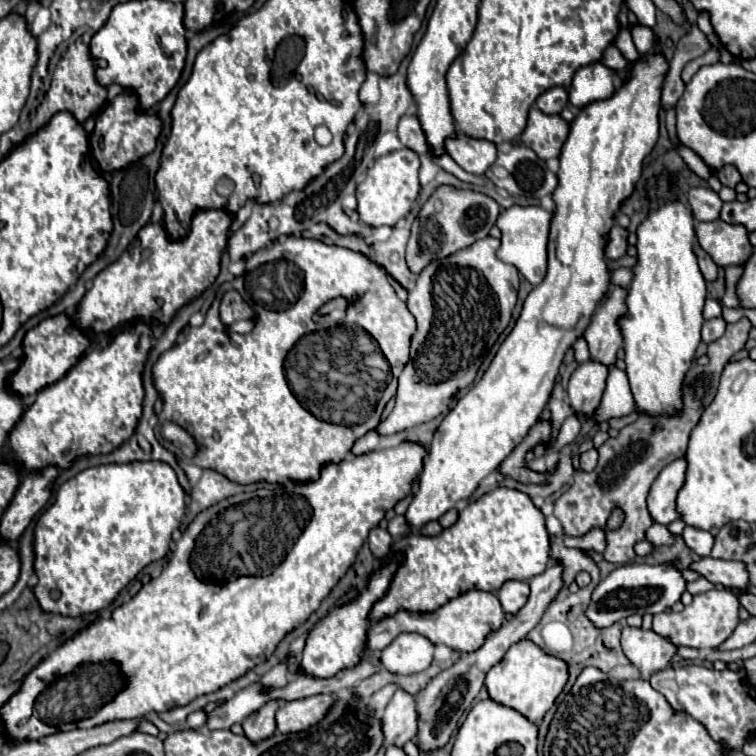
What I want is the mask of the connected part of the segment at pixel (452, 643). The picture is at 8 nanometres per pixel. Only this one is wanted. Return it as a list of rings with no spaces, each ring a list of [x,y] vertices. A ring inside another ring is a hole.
[[[473,589],[473,591],[467,591],[467,593],[451,599],[437,611],[413,613],[413,611],[401,609],[391,617],[383,617],[383,619],[371,623],[371,629],[367,635],[367,649],[381,651],[399,633],[409,631],[409,633],[419,633],[419,635],[427,637],[431,643],[443,643],[457,651],[477,651],[477,647],[481,647],[481,643],[485,643],[485,635],[489,635],[489,631],[495,631],[497,627],[501,627],[503,619],[505,619],[505,613],[501,609],[497,595]]]

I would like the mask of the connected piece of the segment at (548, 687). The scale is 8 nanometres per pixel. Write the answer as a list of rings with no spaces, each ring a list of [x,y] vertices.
[[[523,639],[505,653],[505,657],[487,673],[485,687],[489,693],[489,699],[511,707],[519,711],[523,717],[527,717],[531,723],[539,725],[543,721],[543,715],[553,707],[555,699],[563,691],[567,683],[567,663],[547,655],[543,649],[539,649],[529,639]]]

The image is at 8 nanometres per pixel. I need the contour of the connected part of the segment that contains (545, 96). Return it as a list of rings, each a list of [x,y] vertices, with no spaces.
[[[551,87],[537,97],[535,105],[543,113],[561,113],[561,109],[567,105],[567,91],[563,87]]]

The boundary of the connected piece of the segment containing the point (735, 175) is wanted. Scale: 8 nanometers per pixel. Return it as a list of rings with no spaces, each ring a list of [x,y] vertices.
[[[733,165],[721,167],[721,169],[717,171],[717,177],[719,177],[719,181],[721,181],[723,185],[727,185],[727,187],[735,187],[735,185],[741,181],[741,175],[739,175],[737,167],[733,167]]]

